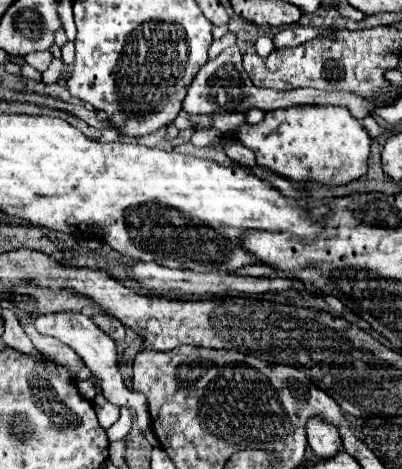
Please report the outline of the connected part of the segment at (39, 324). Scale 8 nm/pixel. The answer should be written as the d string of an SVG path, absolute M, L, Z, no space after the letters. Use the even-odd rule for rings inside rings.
M55 312L55 314L41 314L35 318L35 328L45 334L45 336L53 336L57 340L61 340L63 344L71 346L81 358L83 362L99 376L101 380L101 388L103 388L103 396L117 406L127 406L127 408L135 408L137 416L149 416L147 412L147 400L143 394L129 390L123 384L123 378L117 370L117 350L115 350L115 342L95 326L95 322L81 314L81 312Z

